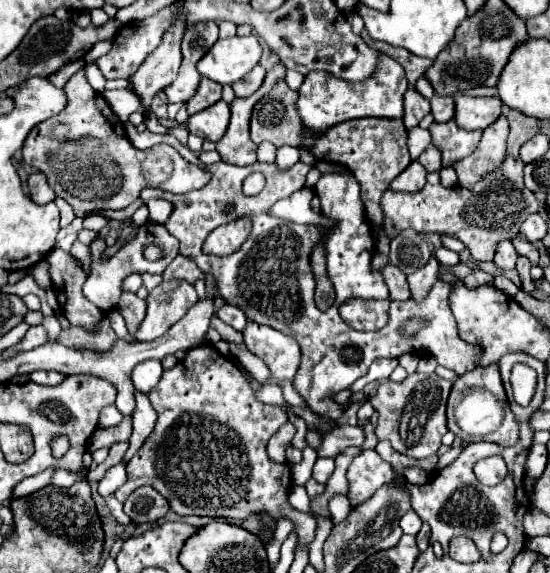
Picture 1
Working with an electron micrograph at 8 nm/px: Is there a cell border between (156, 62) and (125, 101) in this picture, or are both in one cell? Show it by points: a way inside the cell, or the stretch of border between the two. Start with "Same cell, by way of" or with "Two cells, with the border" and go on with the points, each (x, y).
Two cells, with the border (130, 88), (134, 92), (134, 94), (136, 94), (140, 98), (144, 107), (146, 109), (149, 108)

